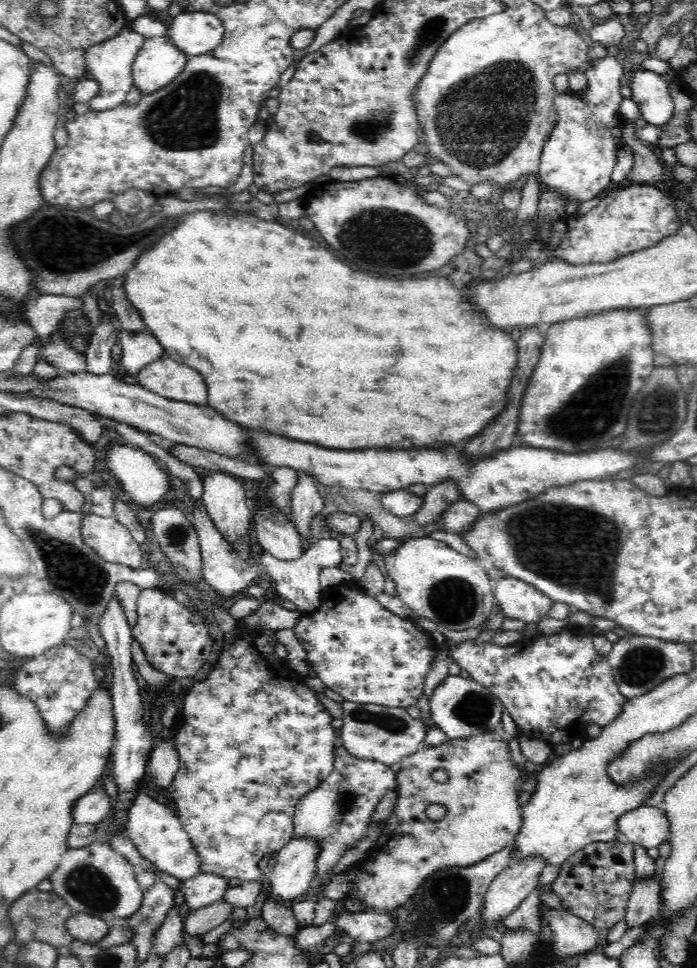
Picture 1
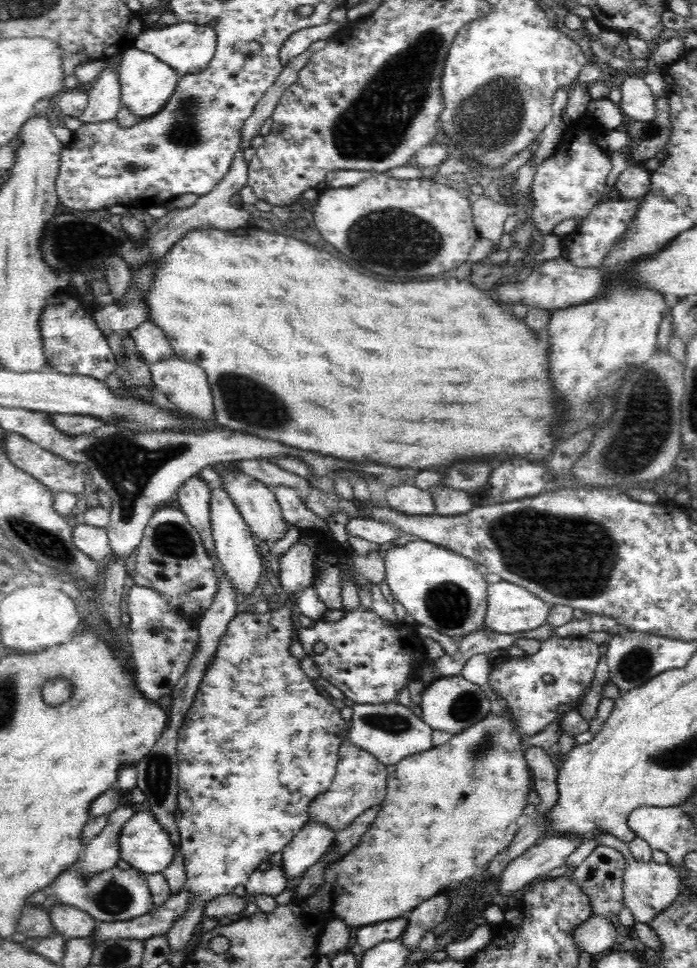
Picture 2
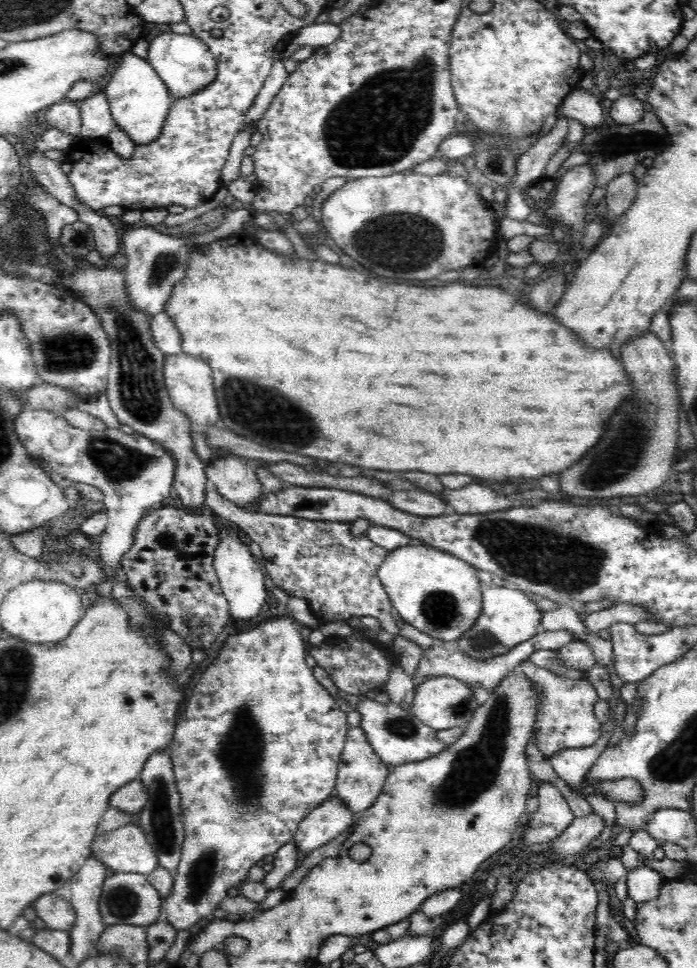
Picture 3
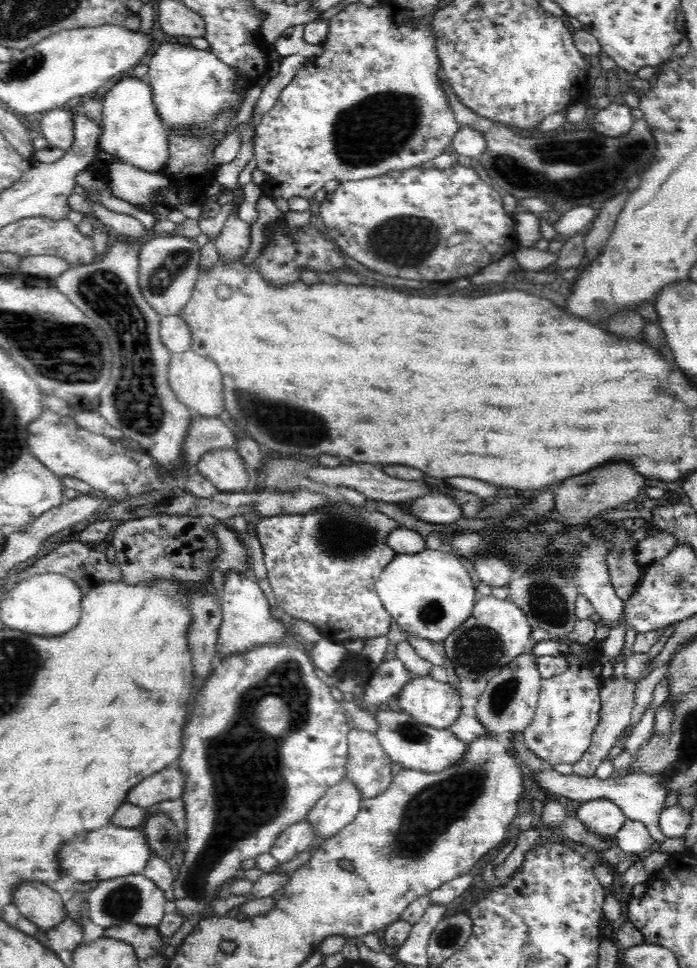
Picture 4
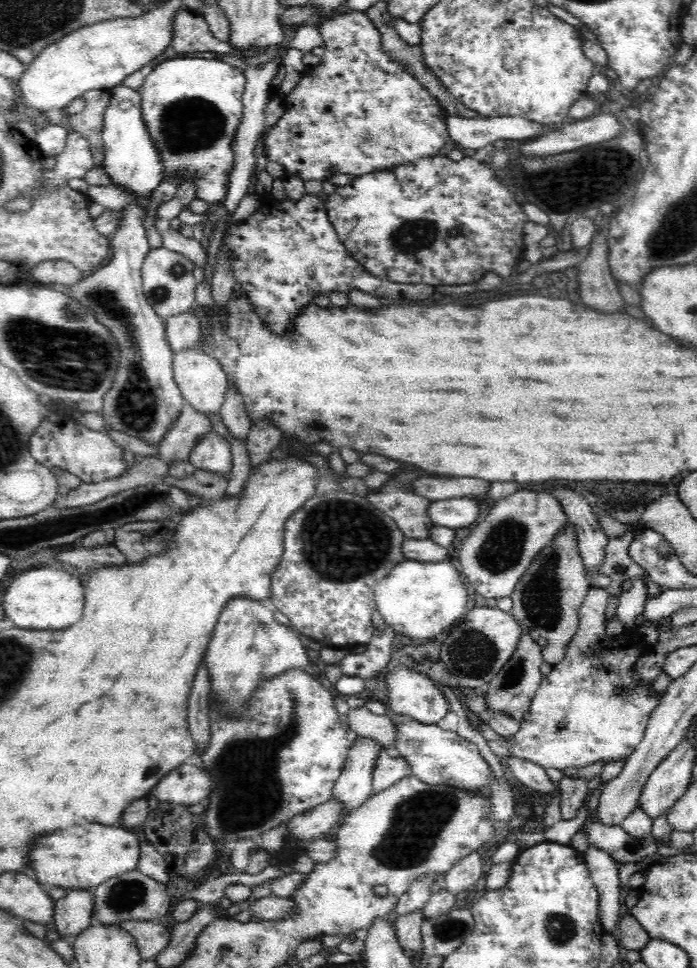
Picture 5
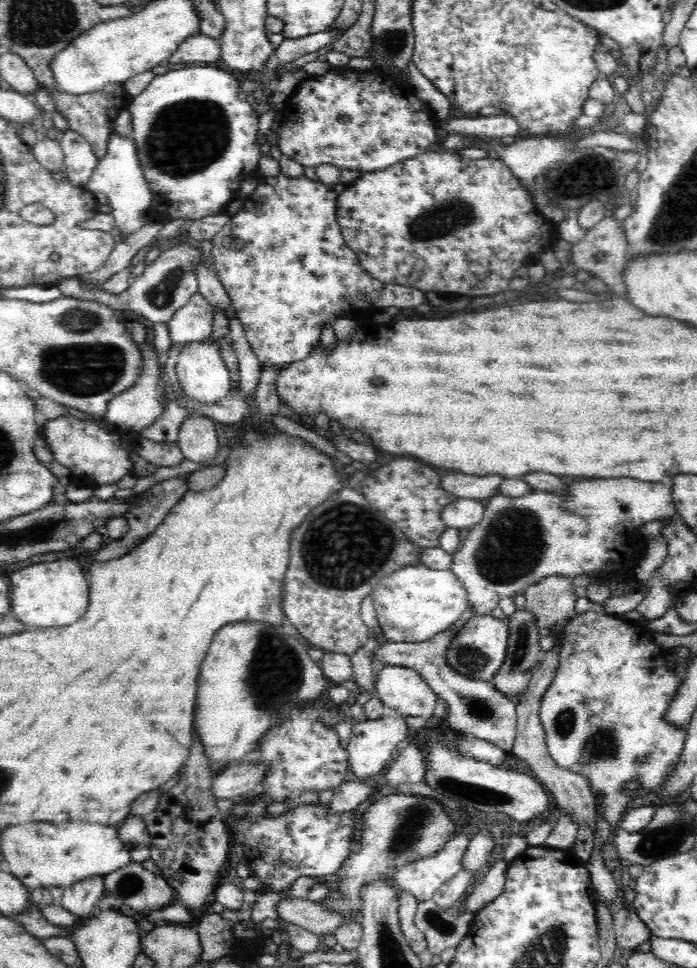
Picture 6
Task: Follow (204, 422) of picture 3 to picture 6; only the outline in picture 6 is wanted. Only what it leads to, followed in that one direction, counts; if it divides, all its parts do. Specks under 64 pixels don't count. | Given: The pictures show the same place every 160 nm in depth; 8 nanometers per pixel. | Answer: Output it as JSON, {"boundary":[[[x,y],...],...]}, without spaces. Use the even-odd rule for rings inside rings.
{"boundary":[[[194,341],[184,344],[176,364],[178,383],[184,394],[202,404],[214,404],[228,396],[231,392],[230,373],[224,365],[224,359],[220,354],[220,347],[216,341],[205,343],[204,341]]]}

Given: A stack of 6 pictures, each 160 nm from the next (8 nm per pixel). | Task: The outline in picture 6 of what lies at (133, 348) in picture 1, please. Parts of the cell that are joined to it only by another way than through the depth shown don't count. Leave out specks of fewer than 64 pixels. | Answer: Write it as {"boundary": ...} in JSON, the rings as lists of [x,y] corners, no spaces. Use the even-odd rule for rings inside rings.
{"boundary":[[[196,291],[166,323],[172,343],[202,341],[212,333],[212,305]]]}

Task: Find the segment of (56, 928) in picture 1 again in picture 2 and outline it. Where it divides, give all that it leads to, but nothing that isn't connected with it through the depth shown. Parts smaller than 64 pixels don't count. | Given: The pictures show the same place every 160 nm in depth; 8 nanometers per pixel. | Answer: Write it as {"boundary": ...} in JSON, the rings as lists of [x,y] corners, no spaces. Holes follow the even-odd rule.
{"boundary":[[[28,906],[22,908],[22,914],[17,920],[18,938],[48,938],[56,936],[57,930],[50,920],[50,911],[42,906]]]}

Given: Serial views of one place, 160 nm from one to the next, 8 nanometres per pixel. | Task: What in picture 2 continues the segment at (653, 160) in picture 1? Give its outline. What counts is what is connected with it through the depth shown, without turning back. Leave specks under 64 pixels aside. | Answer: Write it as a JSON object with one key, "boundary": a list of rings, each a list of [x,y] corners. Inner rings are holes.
{"boundary":[[[632,161],[628,163],[613,187],[618,190],[620,197],[643,198],[650,190],[650,176],[651,171],[646,169],[644,163]]]}

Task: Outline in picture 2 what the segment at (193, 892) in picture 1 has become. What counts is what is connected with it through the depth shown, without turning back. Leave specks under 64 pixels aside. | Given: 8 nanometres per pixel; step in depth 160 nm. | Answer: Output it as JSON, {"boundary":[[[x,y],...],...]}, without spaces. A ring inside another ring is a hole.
{"boundary":[[[183,889],[178,895],[172,895],[164,905],[153,908],[146,914],[125,921],[99,921],[93,934],[93,942],[97,947],[108,938],[134,938],[145,941],[156,934],[167,934],[174,922],[178,922],[192,904],[193,895],[189,890]]]}

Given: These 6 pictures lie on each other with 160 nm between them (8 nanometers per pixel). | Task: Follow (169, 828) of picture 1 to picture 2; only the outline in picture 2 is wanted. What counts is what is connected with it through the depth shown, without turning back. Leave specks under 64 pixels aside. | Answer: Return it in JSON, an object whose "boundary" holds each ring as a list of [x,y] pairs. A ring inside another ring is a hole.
{"boundary":[[[139,811],[120,833],[121,858],[144,874],[162,873],[177,856],[169,833],[150,811]]]}

